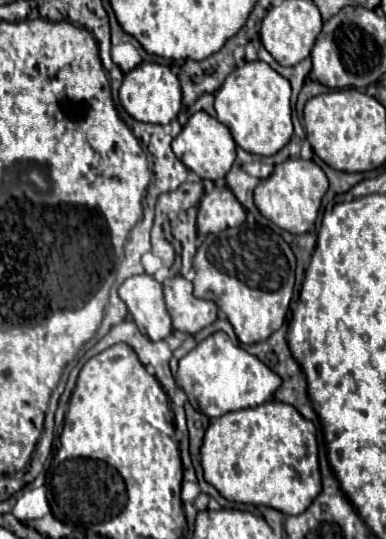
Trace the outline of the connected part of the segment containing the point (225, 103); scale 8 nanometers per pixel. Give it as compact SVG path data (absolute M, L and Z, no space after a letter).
M242 62L232 74L226 76L220 90L216 90L216 118L226 124L232 132L232 138L240 148L260 156L272 156L282 150L292 138L292 106L290 106L290 82L272 70L266 62Z

